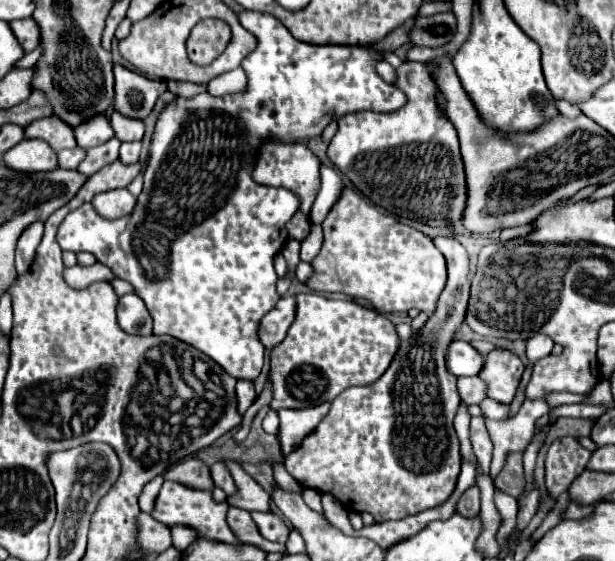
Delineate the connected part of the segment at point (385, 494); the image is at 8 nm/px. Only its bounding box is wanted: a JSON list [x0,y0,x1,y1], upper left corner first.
[284,232,470,522]

